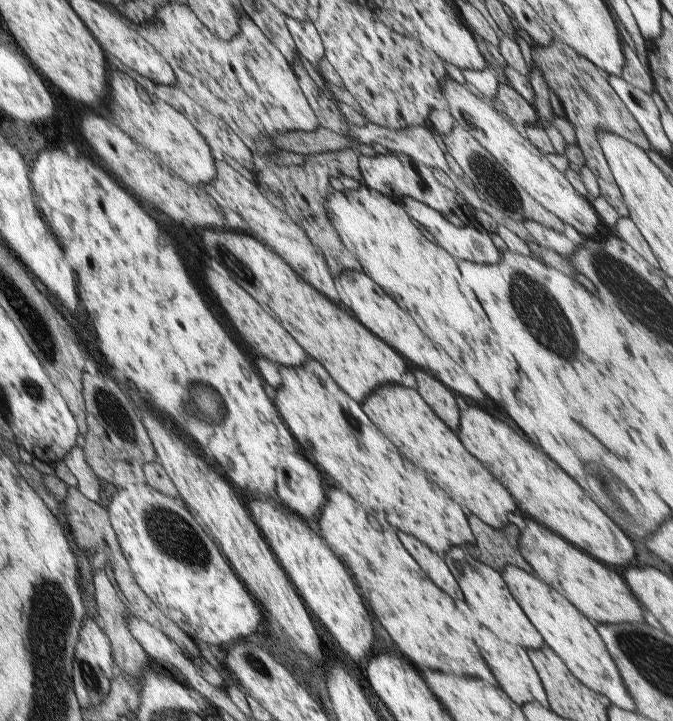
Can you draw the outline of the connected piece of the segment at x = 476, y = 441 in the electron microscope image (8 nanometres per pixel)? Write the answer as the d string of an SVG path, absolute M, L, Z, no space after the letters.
M469 406L459 410L459 440L465 450L475 456L515 498L519 514L543 524L571 546L599 560L601 564L623 568L633 560L633 546L627 536L615 526L615 522L599 510L583 490L539 448L533 448L523 436L515 434L501 420L495 420L487 412Z

